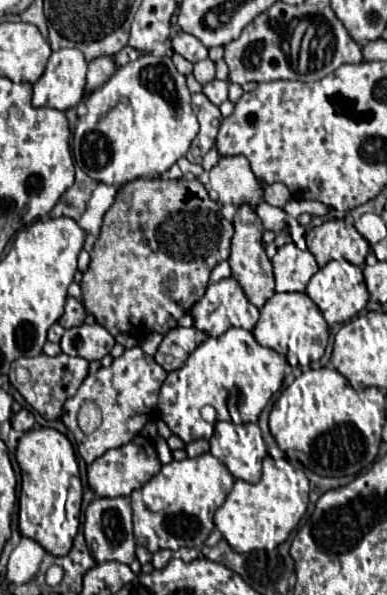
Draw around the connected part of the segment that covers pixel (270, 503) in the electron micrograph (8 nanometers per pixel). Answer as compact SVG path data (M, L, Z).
M271 456L263 460L263 476L257 484L235 480L233 490L225 502L215 510L215 528L223 534L229 546L239 552L273 550L283 544L291 530L299 524L309 502L309 480L303 470L293 468L289 462L275 462Z

